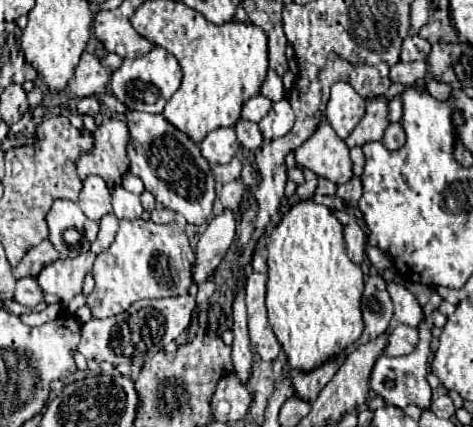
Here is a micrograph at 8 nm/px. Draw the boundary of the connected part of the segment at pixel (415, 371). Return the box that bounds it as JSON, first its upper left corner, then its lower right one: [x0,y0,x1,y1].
[371,290,441,408]

